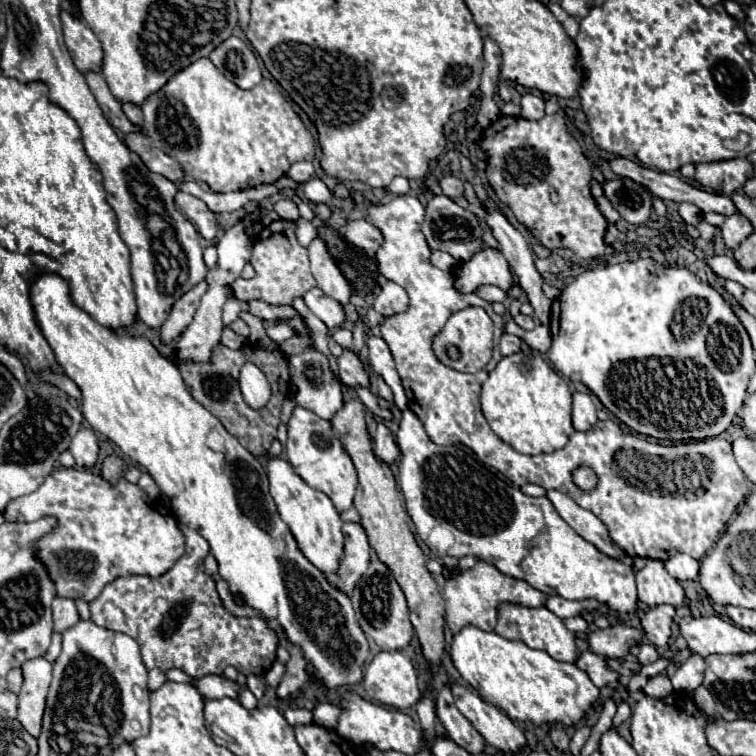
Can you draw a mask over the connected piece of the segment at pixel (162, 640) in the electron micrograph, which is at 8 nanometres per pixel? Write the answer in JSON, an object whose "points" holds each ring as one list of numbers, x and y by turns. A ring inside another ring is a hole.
{"points":[[179,522,179,528,185,534,187,550,171,572,159,578,117,578,103,588,99,598,89,602,91,622,131,636,141,648,147,670,159,668,167,672,179,668,193,678,223,674,227,666,235,666,241,674,267,672,275,662,277,634,261,618,233,616,221,604,215,580,203,568,203,560,209,554,207,540,183,522]]}

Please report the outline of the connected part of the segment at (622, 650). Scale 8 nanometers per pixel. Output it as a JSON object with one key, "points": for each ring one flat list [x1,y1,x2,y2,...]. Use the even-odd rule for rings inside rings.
{"points":[[625,624,609,626,605,630,595,630,589,636,589,648,595,654,607,658,625,658,633,644,641,644,643,632]]}

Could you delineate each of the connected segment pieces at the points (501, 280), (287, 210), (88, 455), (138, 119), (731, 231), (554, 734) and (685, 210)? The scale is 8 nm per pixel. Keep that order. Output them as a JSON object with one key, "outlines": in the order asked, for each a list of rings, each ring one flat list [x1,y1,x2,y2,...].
{"outlines":[[[483,248,469,262,459,264,453,274,459,276,455,280,455,288,461,292,473,292,481,284,503,286,503,290,513,286,513,274,505,256,493,248]],[[281,198,281,200,273,206,273,210,275,210,281,218,285,218,285,220,297,220,297,218,299,218,299,210,297,210,295,202,289,200,289,198]],[[83,426,75,434,75,438,73,438,71,446,69,446,69,452,73,454,79,468,91,468,99,458,99,446,97,446,95,432,91,428]],[[121,102,121,108,123,108,125,116,127,116,133,124,137,124,137,126,143,124,143,114,141,114,141,108,139,108,139,106,133,106,131,102]],[[733,214,725,220,725,224,721,226,721,234,723,234,723,242,727,244,727,248,737,248,749,234,753,234,753,224,747,216,743,214]],[[551,726,549,736,551,736,551,742,555,744,555,748,557,748,557,750,567,752,567,746,569,746,569,736,565,734,565,730,563,730,561,726]],[[683,202,683,204,679,206,679,214,681,214,681,218,683,218,687,224,693,224,693,226,697,226,699,220,701,220,701,216,703,216,703,212,697,210,697,206,693,206,693,204,689,204,689,202]]]}

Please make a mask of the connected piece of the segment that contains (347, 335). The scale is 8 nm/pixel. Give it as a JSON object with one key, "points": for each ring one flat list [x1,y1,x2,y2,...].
{"points":[[337,328,337,330,333,332,333,338,335,338,335,342,341,344,343,348,351,348,351,346,353,346,353,334,351,334,351,330,347,330,347,328]]}

